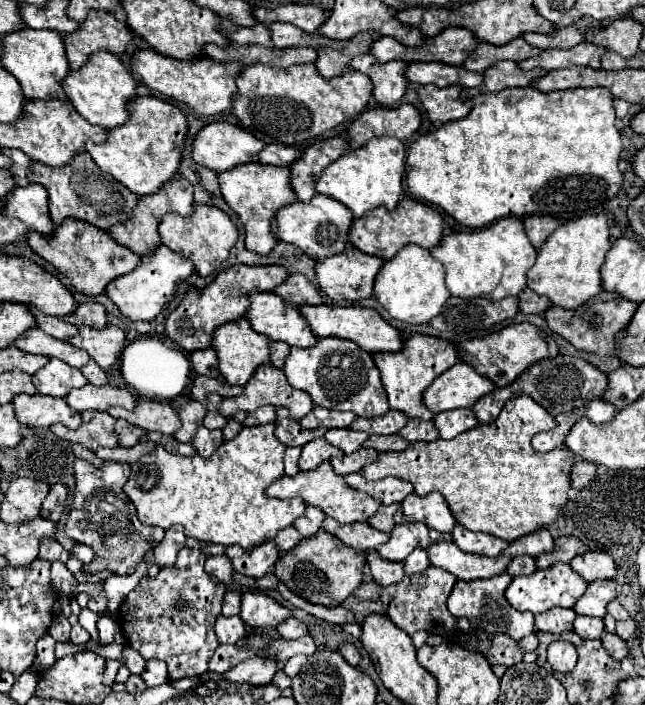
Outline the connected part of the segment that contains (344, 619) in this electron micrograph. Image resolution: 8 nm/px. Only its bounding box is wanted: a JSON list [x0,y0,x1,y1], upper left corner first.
[278,583,350,625]

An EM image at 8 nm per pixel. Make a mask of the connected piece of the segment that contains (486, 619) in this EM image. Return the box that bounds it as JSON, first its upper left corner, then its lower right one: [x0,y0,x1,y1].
[448,573,534,641]

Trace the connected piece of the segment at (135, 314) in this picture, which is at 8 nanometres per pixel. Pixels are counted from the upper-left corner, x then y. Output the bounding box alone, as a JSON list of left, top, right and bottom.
[106,245,196,321]

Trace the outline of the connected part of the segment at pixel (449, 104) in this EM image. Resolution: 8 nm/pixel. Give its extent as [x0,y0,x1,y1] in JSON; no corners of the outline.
[418,85,472,123]

